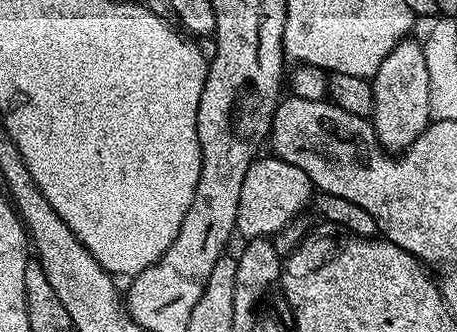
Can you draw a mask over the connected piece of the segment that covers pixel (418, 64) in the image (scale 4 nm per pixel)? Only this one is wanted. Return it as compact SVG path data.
M407 39L400 42L384 59L384 63L378 64L378 70L373 75L372 84L374 86L374 116L372 124L374 134L378 136L378 141L383 149L395 155L408 148L416 139L429 127L432 120L430 115L430 104L428 103L428 67L424 64L424 51L422 41Z

